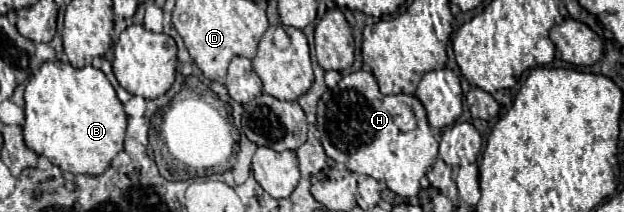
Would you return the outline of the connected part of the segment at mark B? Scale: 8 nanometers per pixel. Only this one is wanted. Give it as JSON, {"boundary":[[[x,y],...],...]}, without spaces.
{"boundary":[[[46,61],[28,81],[24,101],[24,143],[36,155],[48,157],[52,165],[70,173],[102,175],[122,151],[126,113],[114,87],[100,69],[92,65],[76,69],[64,61]]]}

